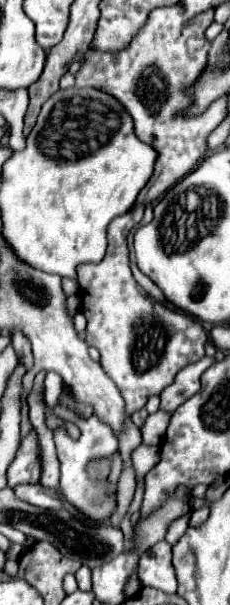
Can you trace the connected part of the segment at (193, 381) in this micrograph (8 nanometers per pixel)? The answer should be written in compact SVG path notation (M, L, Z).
M205 355L195 365L187 365L187 369L181 369L177 373L175 381L167 389L163 389L163 393L159 395L161 397L159 409L165 413L173 413L181 403L185 403L191 395L195 395L201 387L199 377L211 363L213 363L213 359Z

